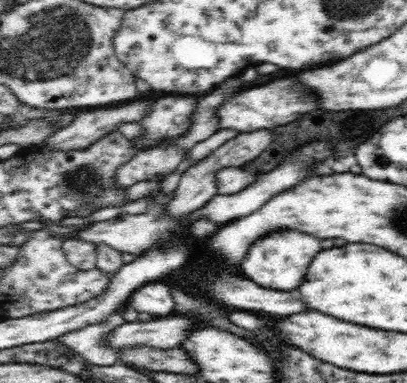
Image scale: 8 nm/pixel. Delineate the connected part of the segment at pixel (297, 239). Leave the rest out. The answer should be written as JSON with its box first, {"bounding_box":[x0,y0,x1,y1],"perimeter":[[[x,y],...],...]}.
{"bounding_box":[241,230,323,290],"perimeter":[[[279,230],[279,232],[263,236],[249,248],[247,258],[243,258],[241,270],[245,270],[249,278],[259,282],[259,286],[273,288],[273,290],[295,290],[303,282],[309,262],[321,250],[323,248],[319,238],[305,236],[297,230]]]}

